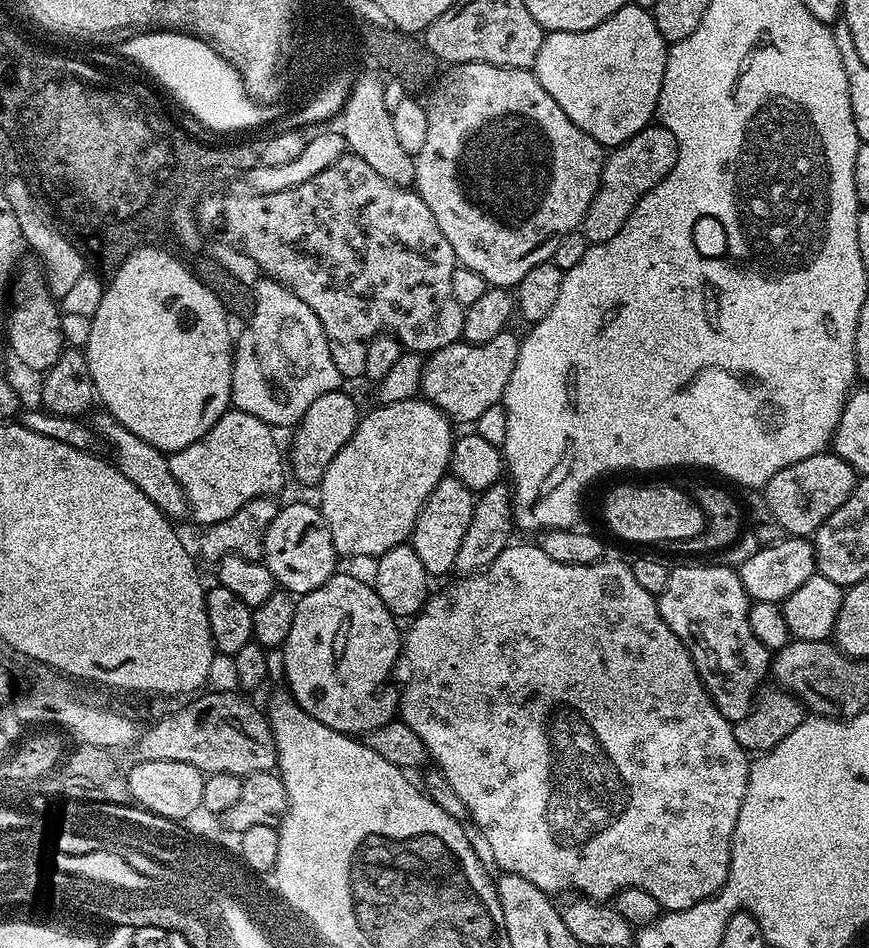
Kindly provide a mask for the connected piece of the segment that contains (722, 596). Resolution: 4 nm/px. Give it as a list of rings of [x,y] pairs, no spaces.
[[[724,564],[673,567],[658,603],[666,626],[678,634],[692,655],[704,689],[712,697],[714,706],[718,706],[722,718],[733,722],[746,718],[752,701],[765,683],[764,676],[766,680],[769,675],[770,653],[758,638],[754,638],[754,630],[750,630],[750,601],[739,571]]]

